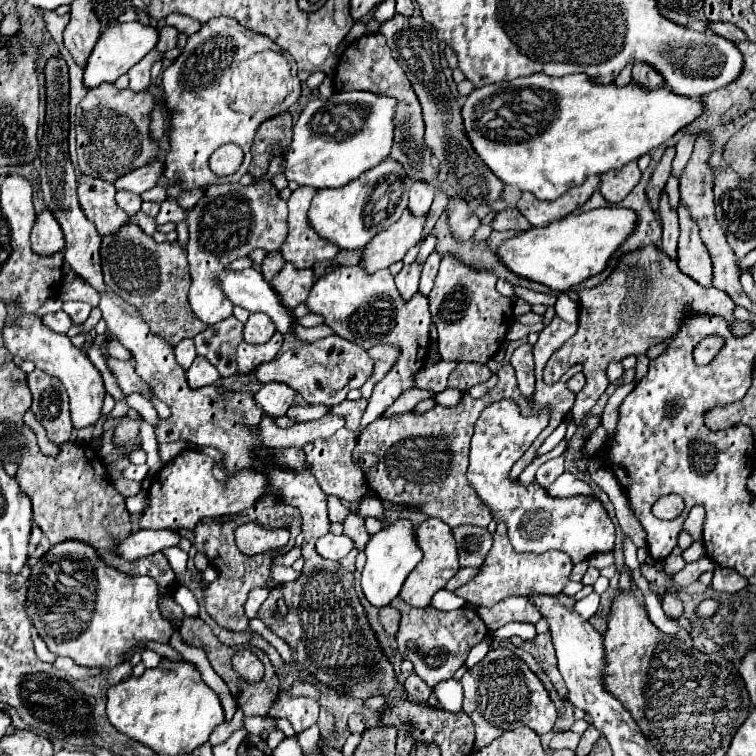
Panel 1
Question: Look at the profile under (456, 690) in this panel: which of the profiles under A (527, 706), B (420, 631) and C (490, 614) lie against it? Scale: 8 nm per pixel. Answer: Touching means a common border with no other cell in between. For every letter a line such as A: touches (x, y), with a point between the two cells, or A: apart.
A: touches (463, 694)
B: touches (443, 681)
C: apart

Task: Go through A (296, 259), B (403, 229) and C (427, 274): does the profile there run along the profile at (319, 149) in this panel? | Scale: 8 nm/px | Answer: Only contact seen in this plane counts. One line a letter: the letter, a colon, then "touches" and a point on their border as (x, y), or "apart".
A: touches (309, 186)
B: apart
C: apart

